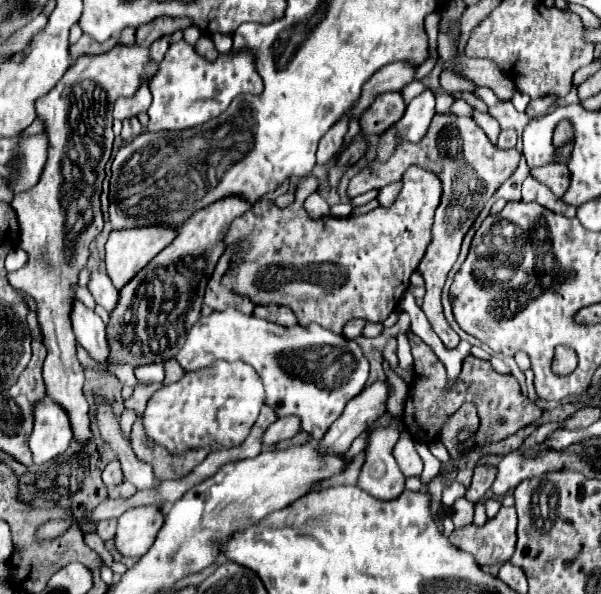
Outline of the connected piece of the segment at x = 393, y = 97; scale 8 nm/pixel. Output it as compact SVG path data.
M386 92L384 96L378 96L360 118L360 128L364 136L380 136L390 126L394 126L404 116L406 104L402 94L398 92Z

